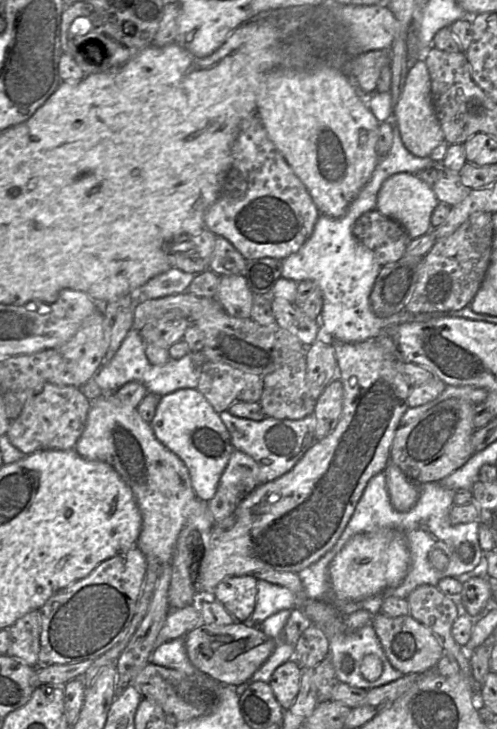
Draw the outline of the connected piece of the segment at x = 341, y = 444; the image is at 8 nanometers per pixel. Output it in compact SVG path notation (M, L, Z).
M383 335L378 338L369 338L368 340L356 343L346 343L333 340L332 345L334 347L339 367L339 378L344 389L343 410L336 428L323 439L316 441L287 473L273 481L262 483L256 487L240 502L229 517L220 522L214 523L208 545L200 563L198 576L195 581L195 592L212 595L217 584L224 578L230 576L248 575L265 570L299 573L304 568L315 563L324 554L326 554L340 538L370 479L376 474L384 471L388 465L390 461L390 449L392 442L396 430L400 427L400 420L409 408L408 397L412 389L412 387L403 379L402 375L396 370L396 362L401 359L399 359L394 353L393 341L388 335Z

